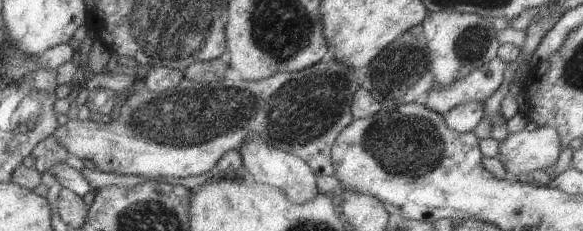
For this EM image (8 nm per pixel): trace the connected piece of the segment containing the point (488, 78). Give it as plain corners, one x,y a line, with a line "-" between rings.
499,58
490,59
458,81
451,82
451,85
430,89
423,105
443,115
464,103
483,103
502,84
507,64

